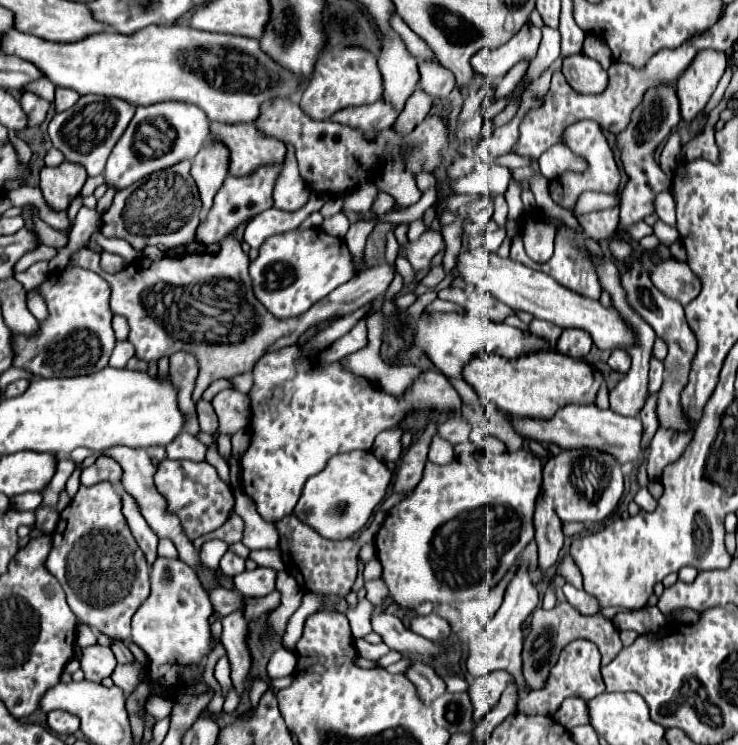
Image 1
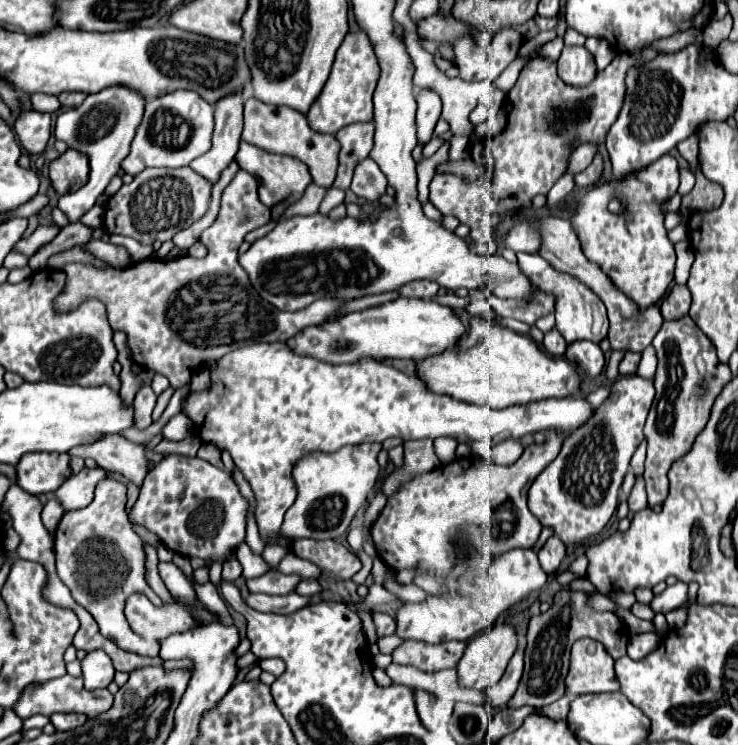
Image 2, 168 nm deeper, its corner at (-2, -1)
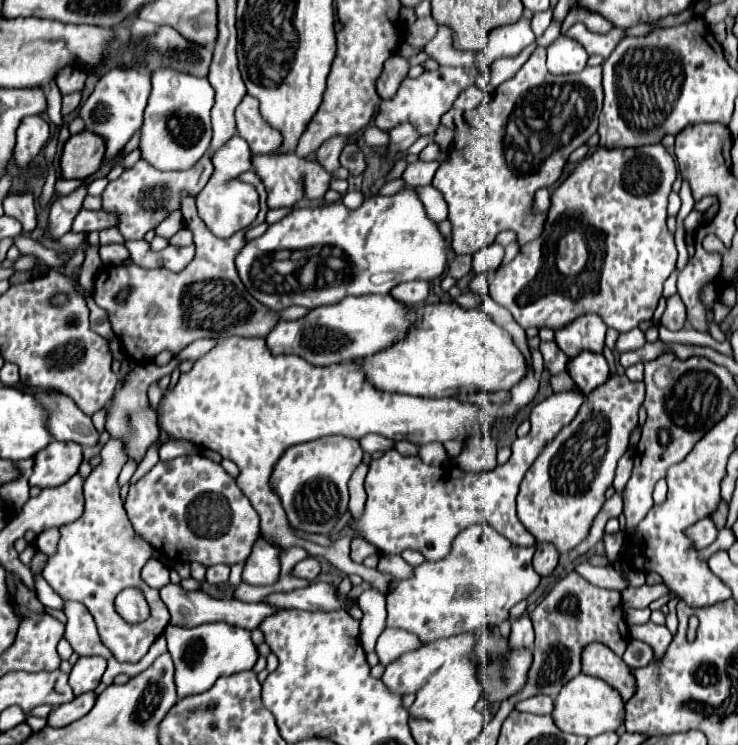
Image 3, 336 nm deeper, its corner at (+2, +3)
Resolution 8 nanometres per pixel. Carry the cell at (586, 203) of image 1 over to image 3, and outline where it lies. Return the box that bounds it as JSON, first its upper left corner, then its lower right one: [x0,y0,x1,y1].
[473,244,503,274]

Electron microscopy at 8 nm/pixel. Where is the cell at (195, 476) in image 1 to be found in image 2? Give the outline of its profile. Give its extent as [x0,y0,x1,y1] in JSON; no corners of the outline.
[129,454,249,562]

